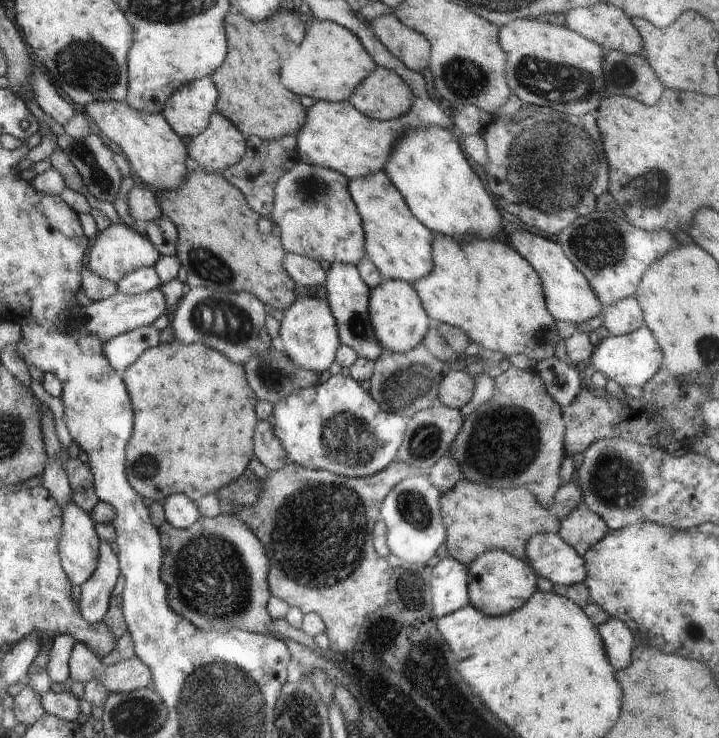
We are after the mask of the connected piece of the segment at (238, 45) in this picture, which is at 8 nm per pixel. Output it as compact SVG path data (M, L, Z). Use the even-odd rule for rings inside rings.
M285 7L269 19L255 23L230 8L224 30L228 36L228 56L218 72L212 74L220 92L216 112L222 113L246 138L257 136L271 141L286 134L295 135L302 128L306 114L300 98L282 86L280 66L304 38L300 19L292 14L292 8Z

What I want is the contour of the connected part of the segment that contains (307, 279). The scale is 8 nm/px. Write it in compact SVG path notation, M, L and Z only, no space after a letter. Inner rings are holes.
M285 253L283 268L296 285L315 287L324 286L327 272L322 269L318 261L294 253Z

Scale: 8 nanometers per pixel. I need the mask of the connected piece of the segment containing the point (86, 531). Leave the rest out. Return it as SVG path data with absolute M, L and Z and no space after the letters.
M72 500L66 507L60 508L63 512L63 523L59 538L61 565L73 586L81 586L95 573L101 540L97 535L95 522L87 512L78 508Z

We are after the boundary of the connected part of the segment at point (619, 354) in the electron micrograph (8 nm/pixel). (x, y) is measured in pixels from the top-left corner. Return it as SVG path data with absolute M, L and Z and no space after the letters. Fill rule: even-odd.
M648 326L637 328L629 335L611 335L600 340L592 353L589 364L601 372L606 378L614 380L620 386L643 388L662 366L662 349Z

